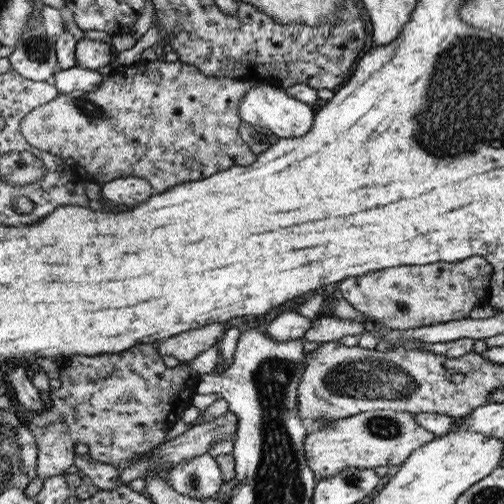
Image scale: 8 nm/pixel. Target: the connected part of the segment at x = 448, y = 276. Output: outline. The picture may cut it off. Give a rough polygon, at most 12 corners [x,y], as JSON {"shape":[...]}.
{"shape":[[398,265],[340,281],[392,330],[469,320],[492,265]]}

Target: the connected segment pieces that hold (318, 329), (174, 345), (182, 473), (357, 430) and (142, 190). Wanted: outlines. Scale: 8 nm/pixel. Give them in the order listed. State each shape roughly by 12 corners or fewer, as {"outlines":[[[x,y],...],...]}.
{"outlines":[[[319,315],[303,337],[327,343],[359,336],[364,322]],[[224,323],[182,332],[160,341],[162,358],[189,362],[219,344]],[[198,455],[165,472],[176,492],[219,499],[216,457]],[[363,412],[305,435],[320,481],[402,466],[435,438],[412,412]],[[126,177],[101,184],[100,201],[142,204],[154,190]]]}

